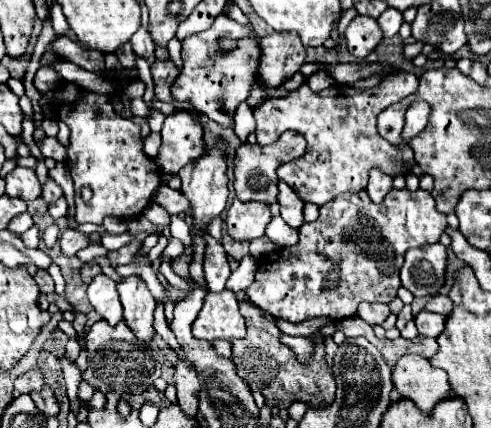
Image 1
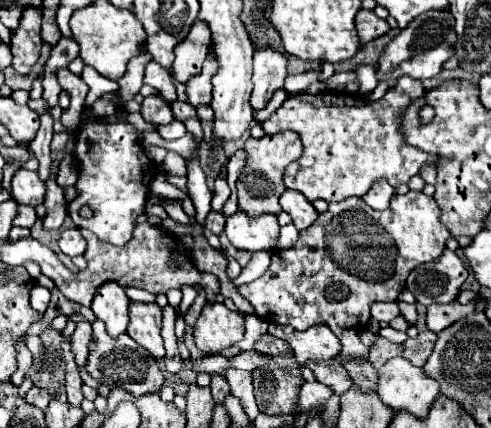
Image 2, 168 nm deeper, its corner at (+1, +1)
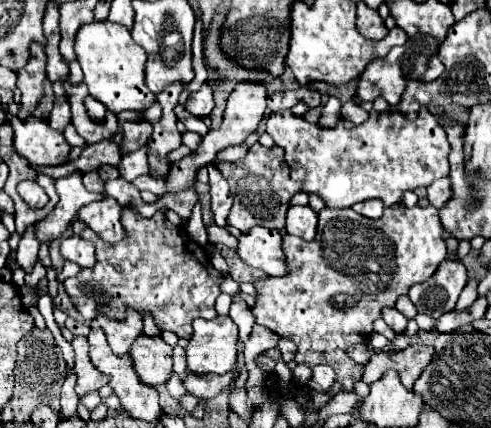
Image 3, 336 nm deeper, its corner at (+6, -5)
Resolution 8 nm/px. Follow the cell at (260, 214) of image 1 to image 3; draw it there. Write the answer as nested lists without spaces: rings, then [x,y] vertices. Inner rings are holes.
[[[254,226],[238,238],[238,256],[252,268],[260,268],[268,276],[284,276],[288,272],[282,236],[276,230]]]

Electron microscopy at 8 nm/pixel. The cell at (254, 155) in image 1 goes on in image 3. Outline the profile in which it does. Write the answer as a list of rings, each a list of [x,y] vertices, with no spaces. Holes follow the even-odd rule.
[[[254,144],[246,158],[240,162],[222,164],[220,170],[224,178],[230,182],[230,190],[234,196],[234,204],[228,216],[228,224],[234,226],[240,232],[248,232],[254,226],[266,226],[274,230],[284,230],[286,226],[286,212],[290,208],[290,198],[302,190],[302,184],[296,180],[290,180],[288,166],[284,162],[282,148],[264,148],[262,144]]]

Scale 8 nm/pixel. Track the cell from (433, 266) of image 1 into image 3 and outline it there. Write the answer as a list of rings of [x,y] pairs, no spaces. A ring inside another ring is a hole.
[[[444,260],[440,268],[434,272],[434,276],[428,282],[412,286],[408,296],[420,314],[438,318],[444,312],[454,310],[454,304],[462,288],[466,286],[466,280],[468,274],[462,262]]]

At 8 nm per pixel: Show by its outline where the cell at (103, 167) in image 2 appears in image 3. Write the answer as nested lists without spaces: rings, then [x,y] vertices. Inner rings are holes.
[[[106,198],[102,202],[92,202],[80,208],[78,218],[84,220],[102,240],[116,244],[124,238],[120,214],[122,214],[122,206],[116,200]]]

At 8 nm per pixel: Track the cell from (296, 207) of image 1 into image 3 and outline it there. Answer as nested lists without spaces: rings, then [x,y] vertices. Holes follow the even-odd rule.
[[[290,206],[286,218],[288,234],[312,240],[316,236],[316,224],[318,224],[318,212],[314,212],[310,206]]]

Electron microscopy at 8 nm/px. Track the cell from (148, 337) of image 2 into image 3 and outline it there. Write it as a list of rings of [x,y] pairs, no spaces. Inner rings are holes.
[[[146,334],[140,336],[132,346],[130,358],[138,378],[146,386],[156,388],[166,384],[172,376],[172,346],[168,346],[162,338],[148,338]]]

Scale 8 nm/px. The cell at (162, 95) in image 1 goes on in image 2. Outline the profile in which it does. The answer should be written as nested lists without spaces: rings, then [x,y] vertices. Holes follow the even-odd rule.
[[[153,94],[153,96],[147,96],[143,100],[143,104],[141,104],[141,116],[147,122],[153,122],[153,124],[167,124],[167,122],[173,120],[169,102],[161,94]]]

